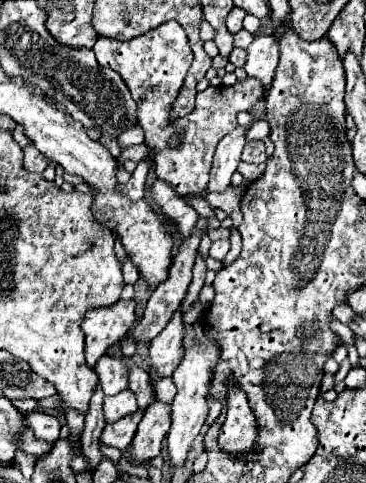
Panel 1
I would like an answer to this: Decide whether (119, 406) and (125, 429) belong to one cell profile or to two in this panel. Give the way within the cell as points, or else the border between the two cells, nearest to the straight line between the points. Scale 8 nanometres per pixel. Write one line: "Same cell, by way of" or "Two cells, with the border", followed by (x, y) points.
Two cells, with the border (107, 423), (114, 423), (114, 421), (119, 421), (122, 417), (125, 417), (127, 414), (134, 413), (134, 411), (137, 411), (139, 408)

